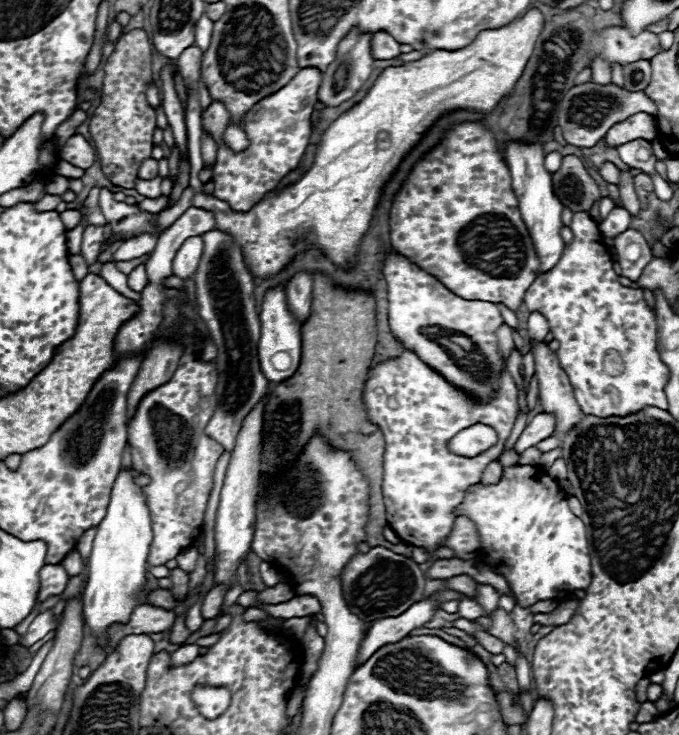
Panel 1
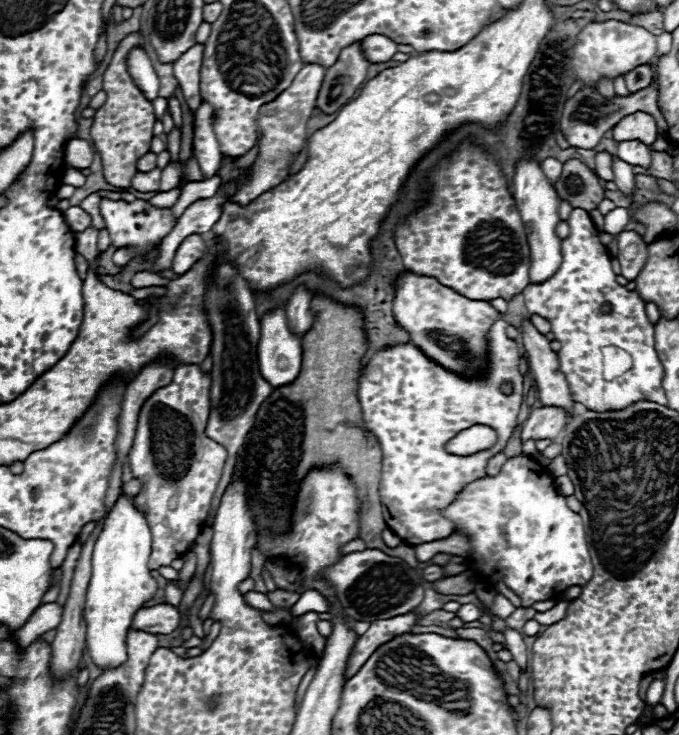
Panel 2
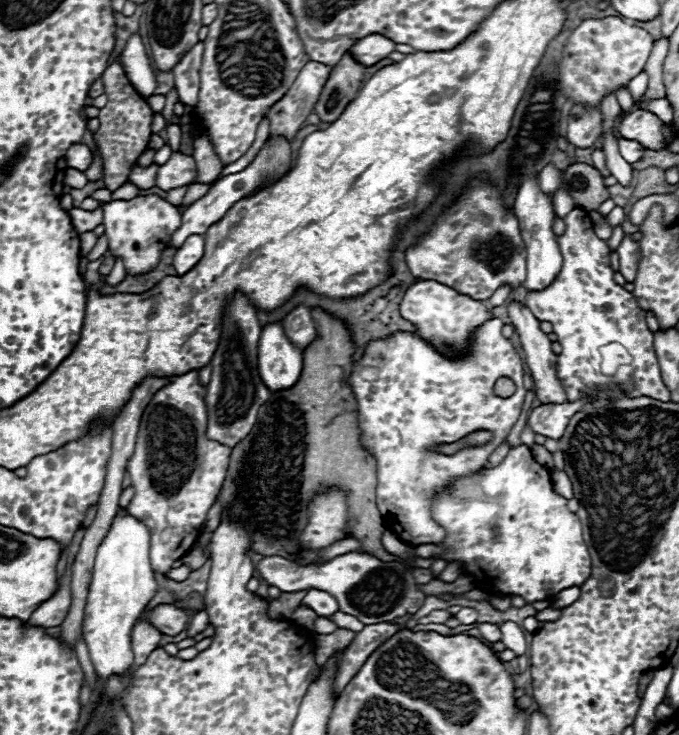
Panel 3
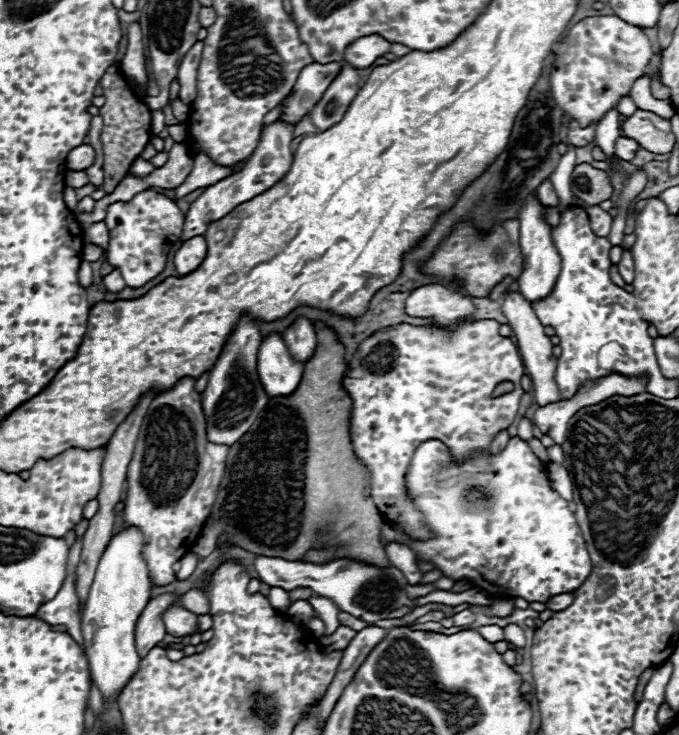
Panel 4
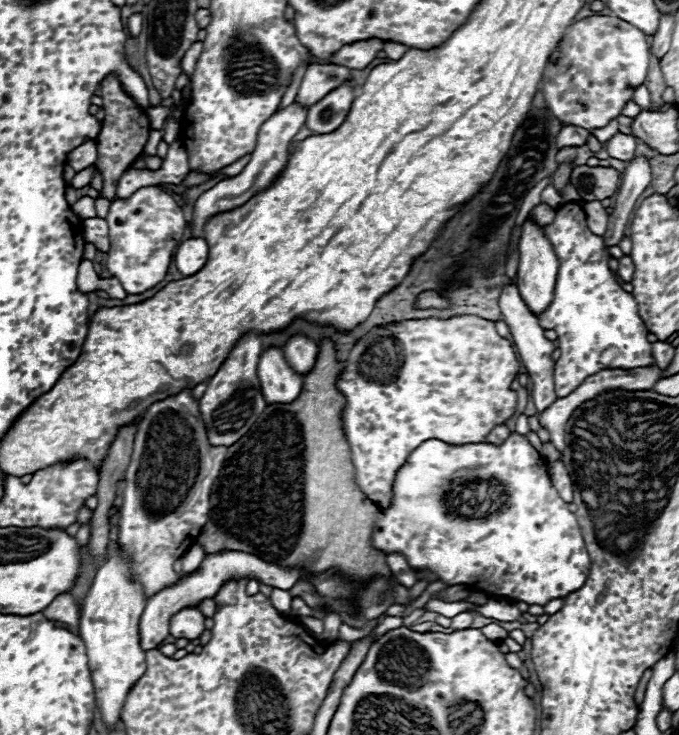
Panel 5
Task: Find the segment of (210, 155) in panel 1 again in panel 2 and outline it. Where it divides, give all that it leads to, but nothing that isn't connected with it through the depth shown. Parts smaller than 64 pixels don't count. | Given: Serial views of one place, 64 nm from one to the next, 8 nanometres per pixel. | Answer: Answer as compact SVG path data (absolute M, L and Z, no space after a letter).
M204 102L196 112L196 128L194 128L194 158L200 164L200 170L212 178L220 168L220 148L212 130L212 106Z

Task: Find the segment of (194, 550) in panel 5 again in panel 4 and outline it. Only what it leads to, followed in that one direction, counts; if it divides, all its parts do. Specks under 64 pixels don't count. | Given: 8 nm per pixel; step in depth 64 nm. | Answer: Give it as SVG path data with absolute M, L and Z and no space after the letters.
M190 552L190 554L186 554L182 560L180 560L180 570L176 572L176 578L178 580L186 580L192 572L194 572L194 568L196 568L196 564L198 564L198 560L196 560L196 556Z

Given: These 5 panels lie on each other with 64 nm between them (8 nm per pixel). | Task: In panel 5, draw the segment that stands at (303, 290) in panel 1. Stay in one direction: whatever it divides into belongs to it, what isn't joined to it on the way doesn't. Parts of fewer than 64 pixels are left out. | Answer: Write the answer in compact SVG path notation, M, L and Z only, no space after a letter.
M294 334L284 346L284 354L288 364L304 376L316 362L318 346L306 334Z

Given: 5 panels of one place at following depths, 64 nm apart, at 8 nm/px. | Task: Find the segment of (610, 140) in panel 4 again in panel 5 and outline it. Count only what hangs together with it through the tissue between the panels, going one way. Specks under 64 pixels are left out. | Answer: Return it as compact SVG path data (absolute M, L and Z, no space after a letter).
M616 118L610 120L602 130L594 130L592 134L594 134L594 138L596 138L600 144L606 144L614 134L618 134L618 120L616 120Z

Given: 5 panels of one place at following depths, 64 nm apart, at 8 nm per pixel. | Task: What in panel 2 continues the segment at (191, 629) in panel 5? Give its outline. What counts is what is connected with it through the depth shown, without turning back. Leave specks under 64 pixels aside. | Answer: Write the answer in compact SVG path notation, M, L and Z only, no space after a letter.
M156 604L138 610L130 630L146 630L150 634L170 634L180 624L180 612L170 604Z

